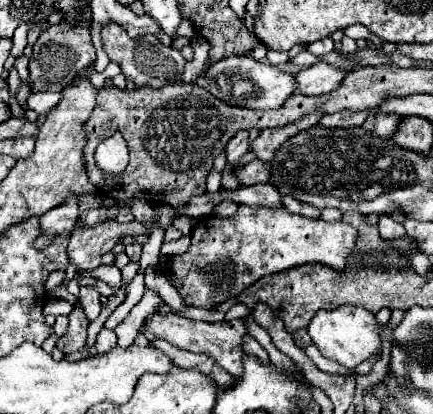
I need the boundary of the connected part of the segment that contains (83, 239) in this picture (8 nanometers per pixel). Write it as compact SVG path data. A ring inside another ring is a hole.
M113 220L101 222L97 226L85 226L85 228L75 228L71 232L69 240L69 260L77 268L91 270L99 266L99 258L109 252L121 236L131 236L131 234L147 234L139 222L127 222L119 224Z

